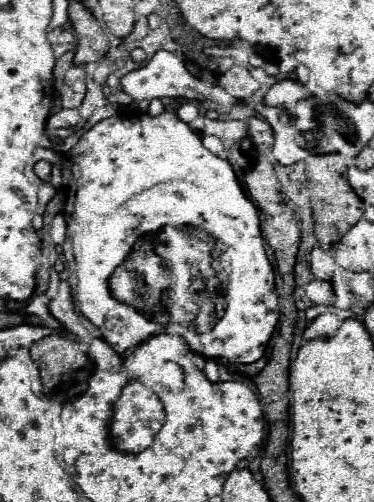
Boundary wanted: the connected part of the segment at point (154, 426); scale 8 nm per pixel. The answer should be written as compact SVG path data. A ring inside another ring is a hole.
M138 380L128 382L124 386L120 398L116 400L116 404L112 408L112 416L108 420L108 436L110 436L112 444L120 452L126 452L126 454L142 452L154 444L162 426L164 426L164 406L158 400L158 396Z

